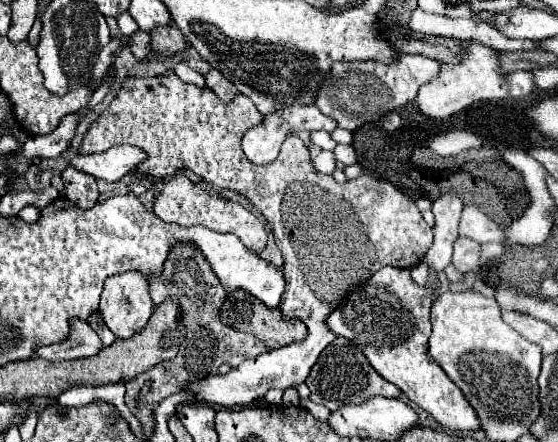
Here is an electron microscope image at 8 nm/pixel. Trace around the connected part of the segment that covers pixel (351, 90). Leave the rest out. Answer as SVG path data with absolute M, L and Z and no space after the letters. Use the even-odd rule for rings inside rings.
M400 56L390 64L376 60L336 62L332 70L324 76L314 104L324 116L334 118L340 128L354 132L356 128L368 122L376 122L412 102L420 84L426 84L438 72L438 68L440 62L426 56Z

